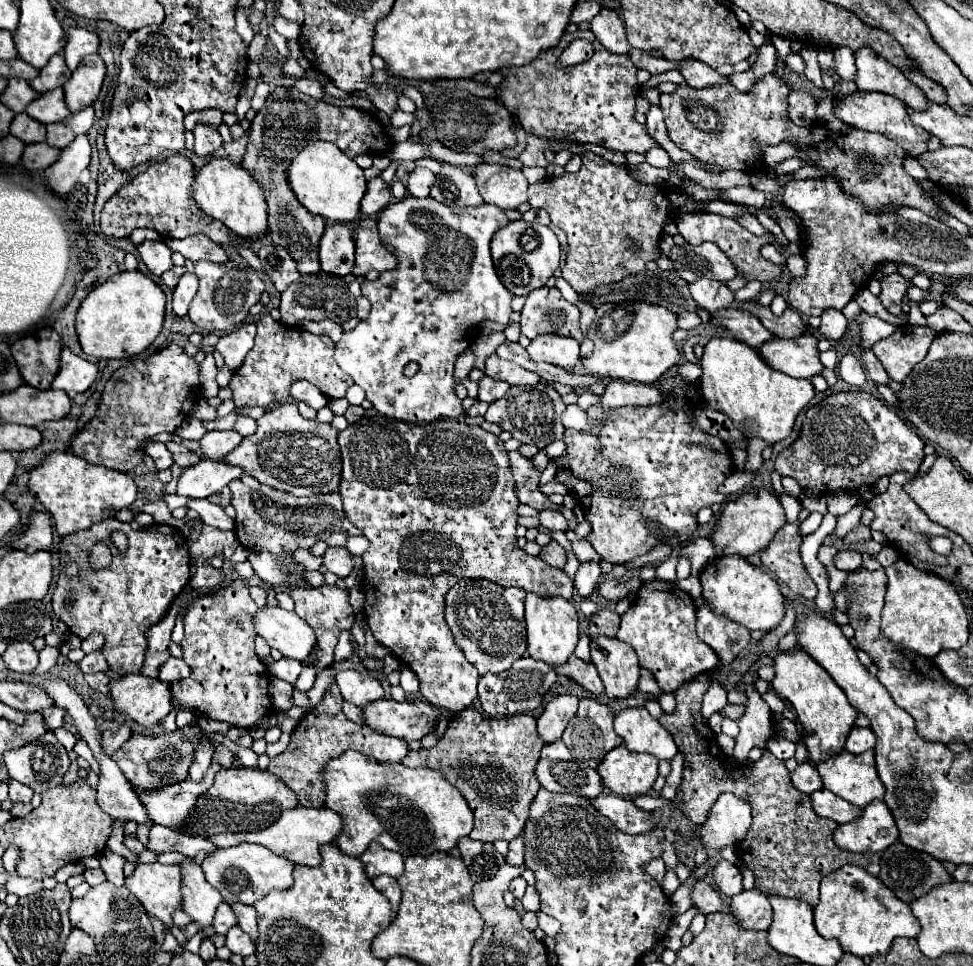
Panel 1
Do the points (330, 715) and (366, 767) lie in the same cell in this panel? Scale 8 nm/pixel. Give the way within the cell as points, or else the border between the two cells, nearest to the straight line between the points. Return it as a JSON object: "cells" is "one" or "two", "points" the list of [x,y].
{"cells":"two","points":[[325,807],[323,769],[330,760],[341,756],[346,750],[357,750],[380,762],[401,763]]}

